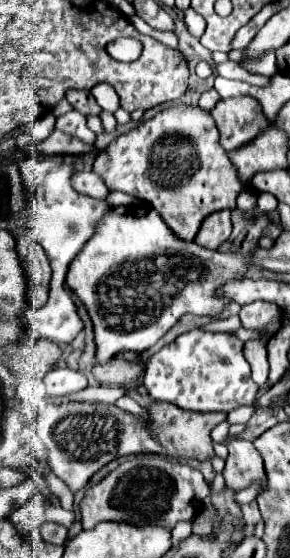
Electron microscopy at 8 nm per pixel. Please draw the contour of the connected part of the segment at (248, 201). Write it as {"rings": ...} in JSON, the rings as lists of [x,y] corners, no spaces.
{"rings":[[[243,190],[243,192],[239,194],[239,198],[237,198],[237,208],[249,210],[249,208],[255,206],[255,202],[257,202],[257,196],[255,196],[253,192],[249,192],[249,190]]]}

